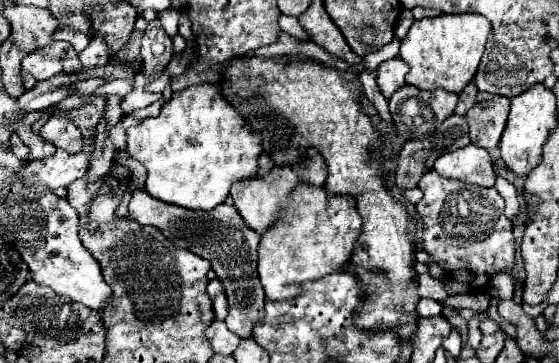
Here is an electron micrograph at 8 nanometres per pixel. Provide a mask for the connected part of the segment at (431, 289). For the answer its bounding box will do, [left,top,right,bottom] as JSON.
[418,273,446,301]

